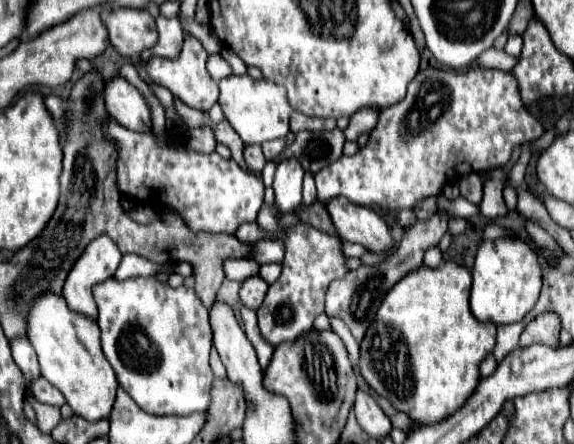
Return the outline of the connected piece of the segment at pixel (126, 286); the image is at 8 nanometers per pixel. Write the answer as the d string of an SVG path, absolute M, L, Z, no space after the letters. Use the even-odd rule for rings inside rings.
M135 277L135 279L109 279L93 289L95 303L99 309L99 331L101 347L111 363L119 385L133 397L133 401L151 415L189 415L203 413L211 403L213 373L209 367L211 351L211 325L209 311L197 301L193 289L169 287L155 277Z

